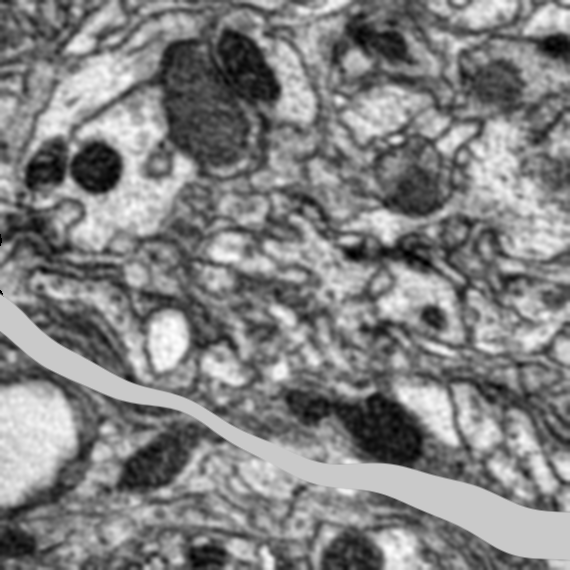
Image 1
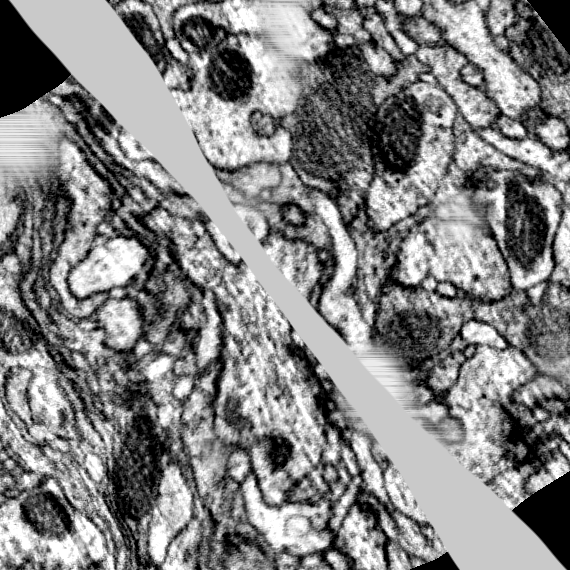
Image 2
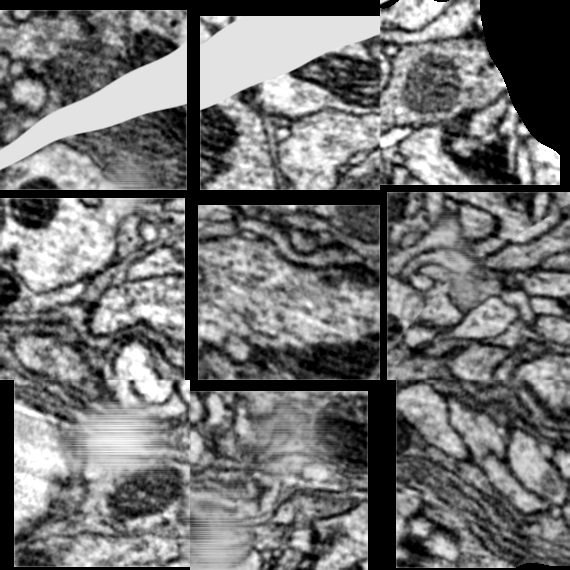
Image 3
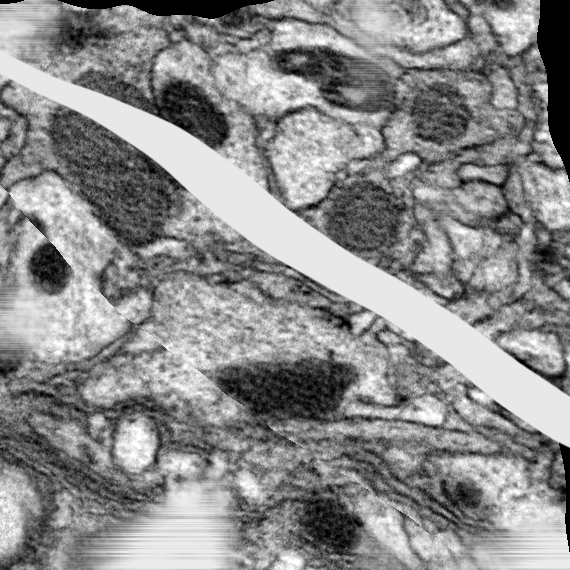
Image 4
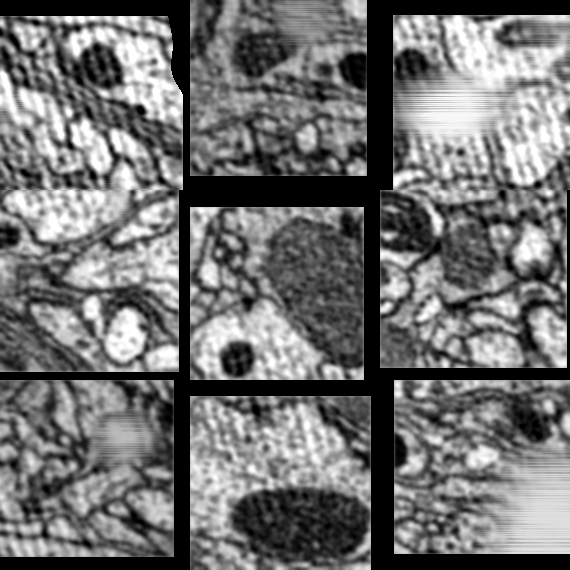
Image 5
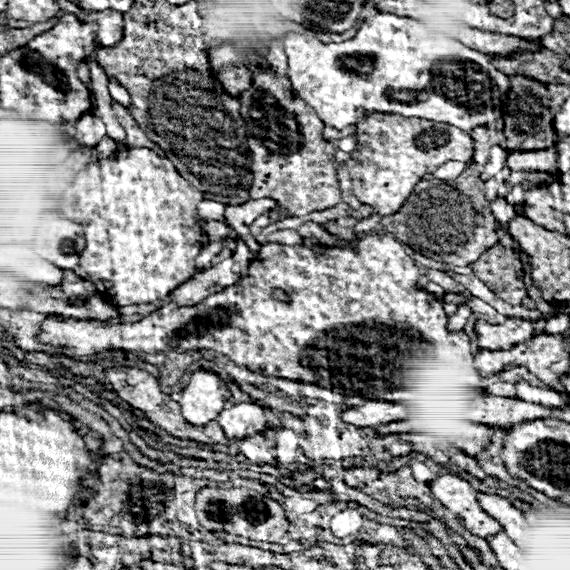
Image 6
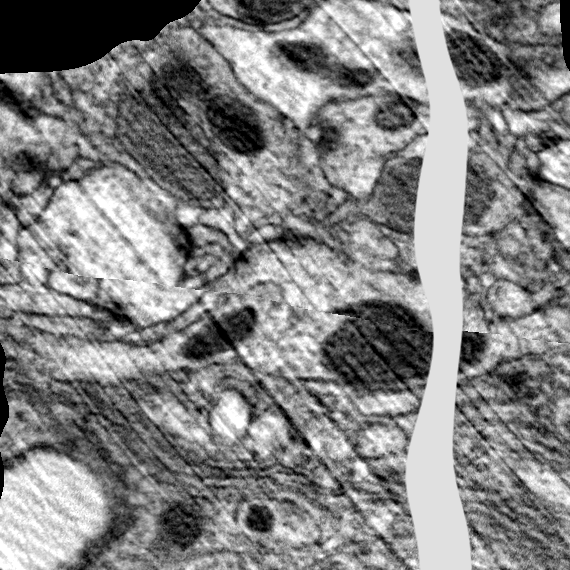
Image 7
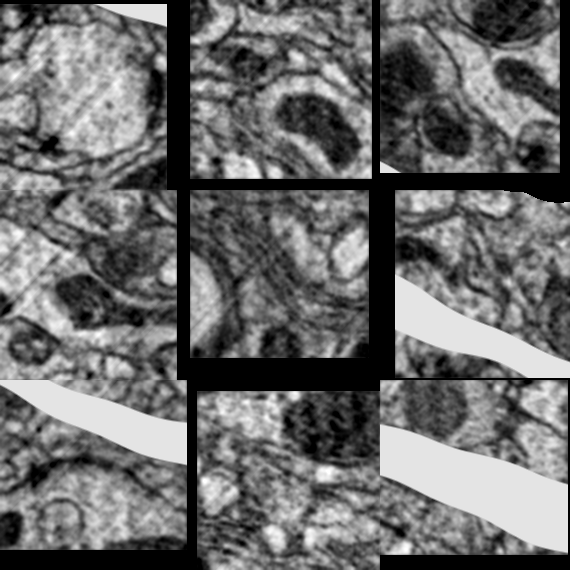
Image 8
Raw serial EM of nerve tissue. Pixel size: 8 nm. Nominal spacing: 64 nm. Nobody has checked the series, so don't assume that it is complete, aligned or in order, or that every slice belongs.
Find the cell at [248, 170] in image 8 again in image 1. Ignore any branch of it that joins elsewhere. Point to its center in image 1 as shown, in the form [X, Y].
[431, 401]

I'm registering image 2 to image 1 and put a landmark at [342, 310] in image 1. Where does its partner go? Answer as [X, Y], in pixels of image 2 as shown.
[243, 375]

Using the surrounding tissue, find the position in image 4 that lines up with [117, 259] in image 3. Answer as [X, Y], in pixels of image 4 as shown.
[127, 328]

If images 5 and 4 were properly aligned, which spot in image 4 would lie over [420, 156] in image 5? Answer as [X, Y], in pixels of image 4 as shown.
[173, 225]

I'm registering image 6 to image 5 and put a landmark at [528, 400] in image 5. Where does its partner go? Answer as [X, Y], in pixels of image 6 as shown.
[393, 457]

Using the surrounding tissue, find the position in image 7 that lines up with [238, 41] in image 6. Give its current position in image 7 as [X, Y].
[182, 45]

